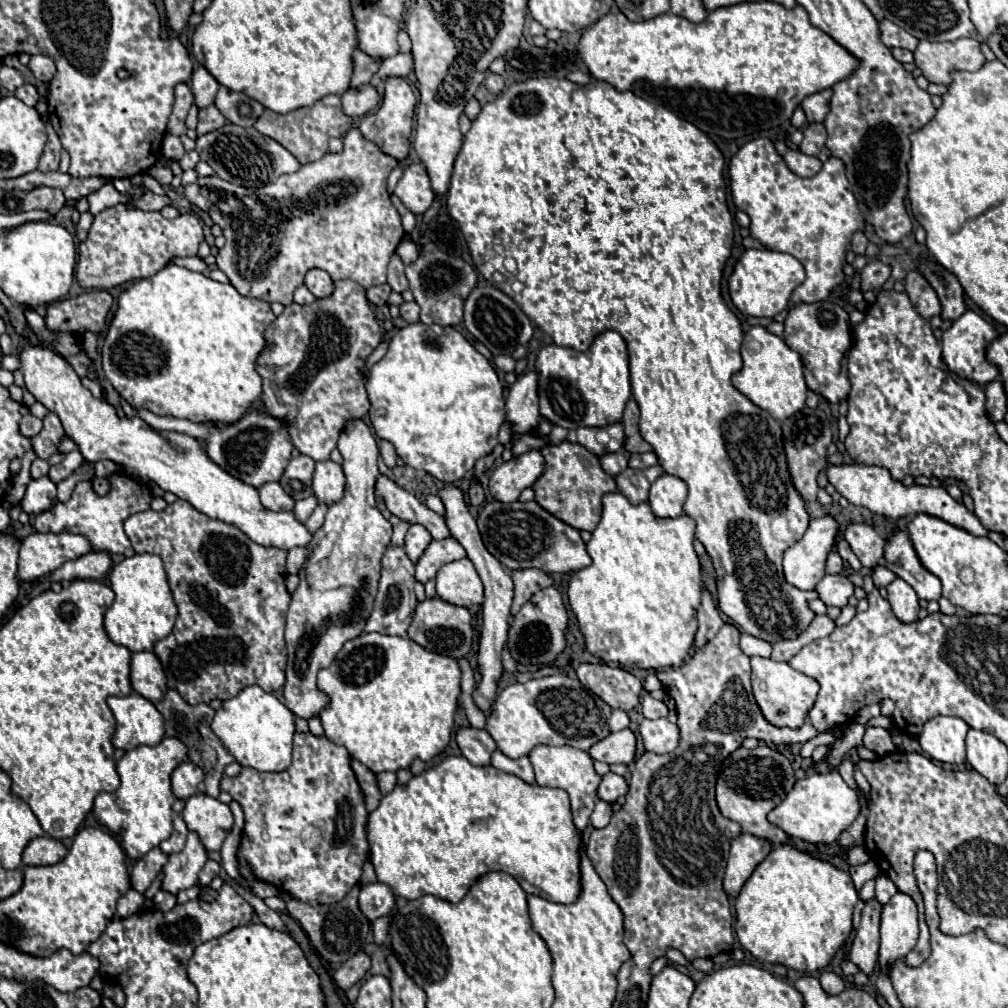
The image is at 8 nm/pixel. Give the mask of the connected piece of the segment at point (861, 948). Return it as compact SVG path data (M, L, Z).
M876 900L866 902L862 910L862 920L858 934L852 944L850 960L866 974L872 976L878 962L878 946L880 946L880 910L882 906Z

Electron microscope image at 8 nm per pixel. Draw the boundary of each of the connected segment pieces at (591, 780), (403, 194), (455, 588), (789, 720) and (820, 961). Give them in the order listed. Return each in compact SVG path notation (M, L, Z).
M536 746L530 752L530 762L534 766L536 772L536 784L540 786L554 786L554 788L562 788L568 792L570 796L570 804L572 804L572 816L574 816L574 824L578 830L584 830L590 814L594 810L594 800L596 800L596 790L600 784L600 774L596 774L594 766L592 766L592 758L588 752L572 748L572 746Z
M412 164L404 170L402 178L396 184L394 194L414 214L424 214L432 206L436 196L432 190L428 172L422 164Z
M468 558L444 564L438 570L436 592L442 600L464 608L476 608L484 600L482 582L476 576L474 564Z
M752 658L752 694L764 718L776 728L800 728L808 720L808 710L816 702L820 684L806 674L794 670L788 662L774 662L770 658Z
M792 844L776 846L752 872L736 898L736 934L744 950L754 958L770 964L786 964L800 972L814 972L824 968L830 958L844 946L852 930L852 910L858 902L854 882L848 872L836 868L832 862L820 860Z

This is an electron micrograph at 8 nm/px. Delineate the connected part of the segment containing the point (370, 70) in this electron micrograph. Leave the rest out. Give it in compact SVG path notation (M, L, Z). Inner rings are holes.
M360 48L354 52L352 56L354 60L354 76L352 76L352 86L360 86L370 82L370 78L378 72L382 60L380 58L368 58L368 54L364 54Z

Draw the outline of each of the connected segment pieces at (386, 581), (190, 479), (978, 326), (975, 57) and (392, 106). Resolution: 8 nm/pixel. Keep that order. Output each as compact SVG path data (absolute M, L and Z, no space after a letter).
M390 546L382 556L382 574L378 584L378 594L374 600L374 610L370 618L366 620L364 632L380 632L390 636L406 636L406 630L412 622L412 612L416 608L416 596L414 596L414 564L404 554L402 548Z
M28 346L20 354L20 362L26 390L60 418L66 436L78 446L84 460L96 462L108 458L120 464L128 476L142 482L156 482L162 490L190 502L202 514L240 528L256 544L290 550L294 546L308 546L312 540L310 530L294 512L266 510L258 498L258 490L232 478L226 470L220 470L196 438L182 432L154 430L140 416L120 418L112 404L94 398L90 390L82 386L72 366L54 350Z
M968 310L958 320L954 320L952 326L944 332L944 336L942 336L942 360L960 378L968 378L968 380L978 382L980 386L986 386L988 382L996 380L1000 374L998 368L986 360L986 348L994 338L998 338L996 328L992 324L988 324L976 312Z
M960 38L956 42L928 42L928 40L920 40L918 48L914 50L914 58L916 58L916 66L922 70L922 76L928 82L934 84L952 84L952 72L954 70L980 70L980 66L986 62L986 58L980 52L980 42L976 38Z
M388 78L386 90L384 90L384 100L382 100L380 108L374 114L364 116L358 130L362 132L362 136L366 140L380 146L380 150L384 154L396 158L398 162L406 160L408 152L410 152L410 132L412 132L412 120L414 120L414 106L416 106L416 96L414 96L408 80Z

